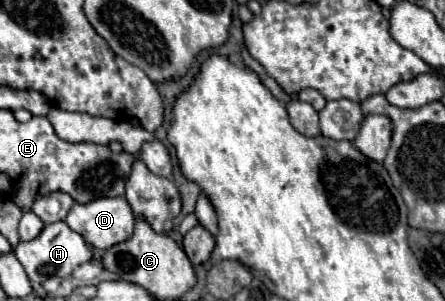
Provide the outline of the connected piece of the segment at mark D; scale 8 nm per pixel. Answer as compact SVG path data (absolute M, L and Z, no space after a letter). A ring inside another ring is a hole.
M100 197L90 203L74 203L64 221L68 223L68 227L72 231L80 233L88 245L92 245L96 249L108 249L108 247L132 237L136 217L134 217L130 205L124 201L124 197Z

